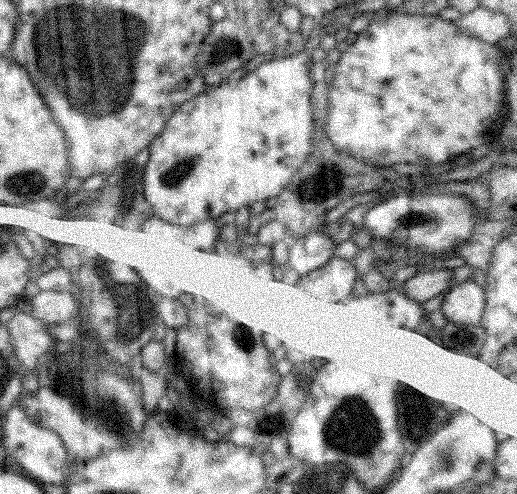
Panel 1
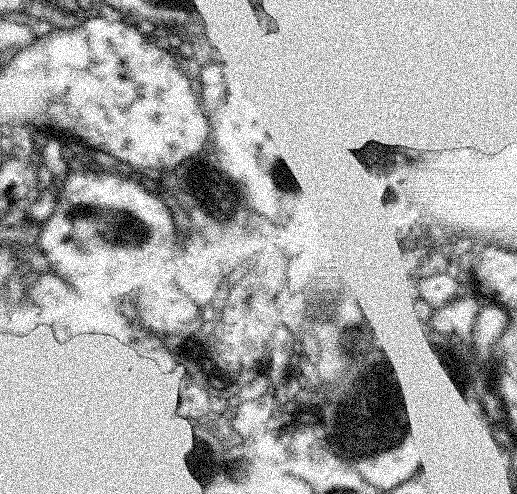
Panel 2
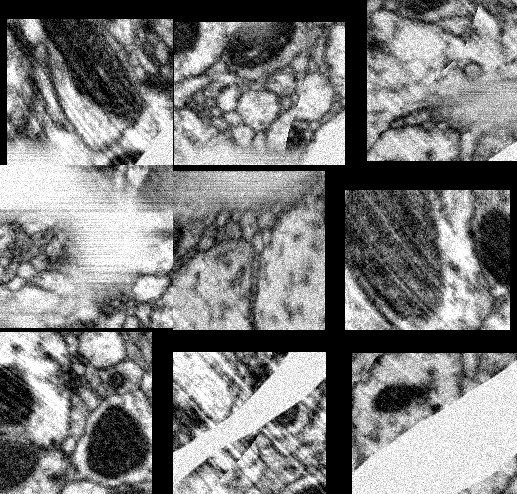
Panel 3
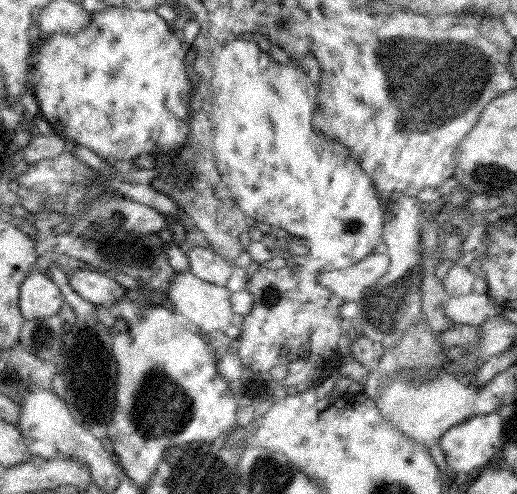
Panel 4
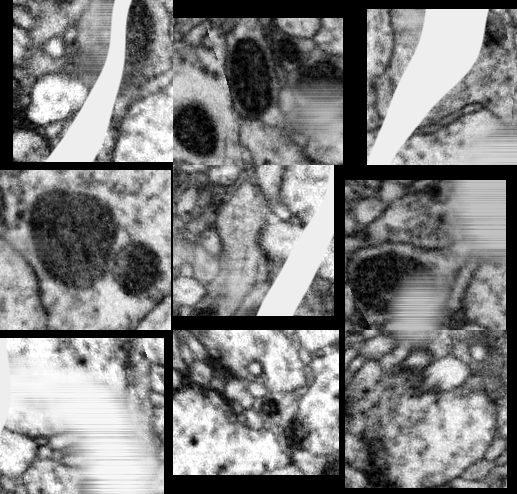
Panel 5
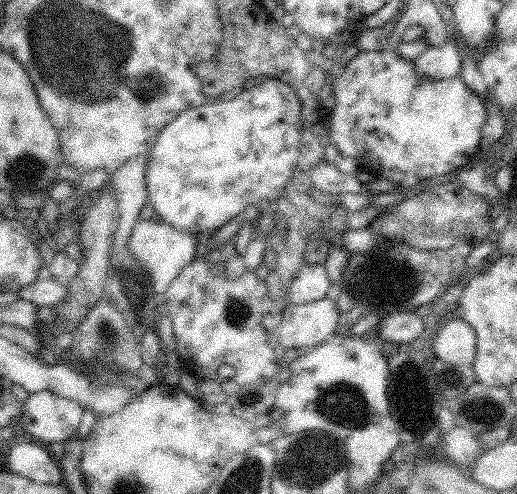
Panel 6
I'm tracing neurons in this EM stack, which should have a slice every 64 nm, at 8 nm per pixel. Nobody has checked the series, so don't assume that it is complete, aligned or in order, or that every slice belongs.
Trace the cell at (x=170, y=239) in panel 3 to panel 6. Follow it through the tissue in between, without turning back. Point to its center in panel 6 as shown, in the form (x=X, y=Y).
(x=167, y=256)

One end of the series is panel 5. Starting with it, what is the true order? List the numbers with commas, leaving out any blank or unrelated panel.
5, 6, 4, 1, 2, 3

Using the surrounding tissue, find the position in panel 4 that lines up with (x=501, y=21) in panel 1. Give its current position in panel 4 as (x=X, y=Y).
(x=37, y=12)

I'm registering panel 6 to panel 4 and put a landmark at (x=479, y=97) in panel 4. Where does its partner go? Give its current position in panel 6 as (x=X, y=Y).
(x=34, y=60)

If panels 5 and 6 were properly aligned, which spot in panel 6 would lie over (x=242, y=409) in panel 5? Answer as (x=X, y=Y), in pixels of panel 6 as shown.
(x=211, y=403)

